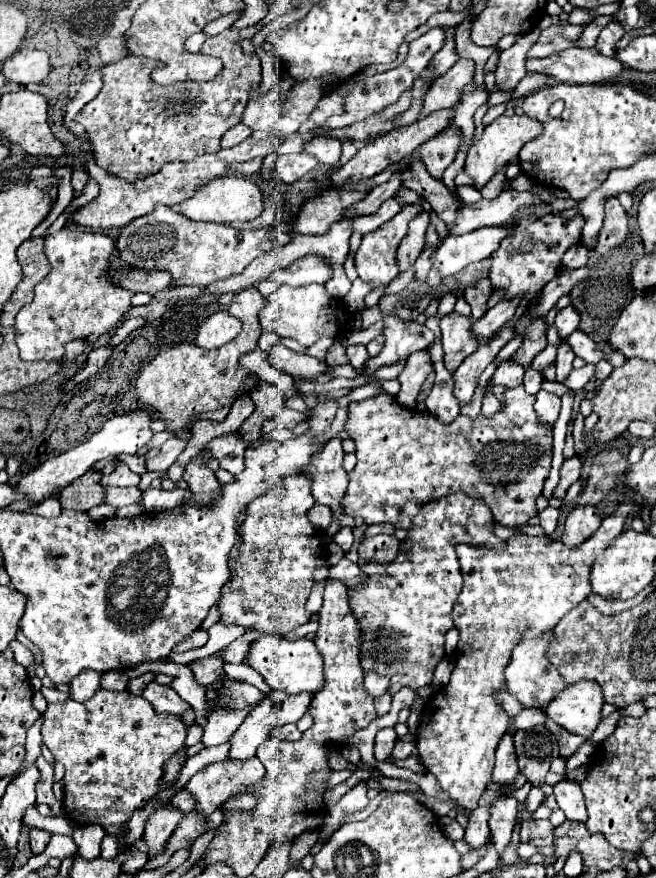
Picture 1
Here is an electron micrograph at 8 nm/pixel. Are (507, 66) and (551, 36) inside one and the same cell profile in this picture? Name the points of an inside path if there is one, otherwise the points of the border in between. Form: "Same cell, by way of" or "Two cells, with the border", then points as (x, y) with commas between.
Two cells, with the border (527, 59), (527, 52), (532, 48), (532, 45), (536, 44), (536, 41), (538, 40), (541, 31)

